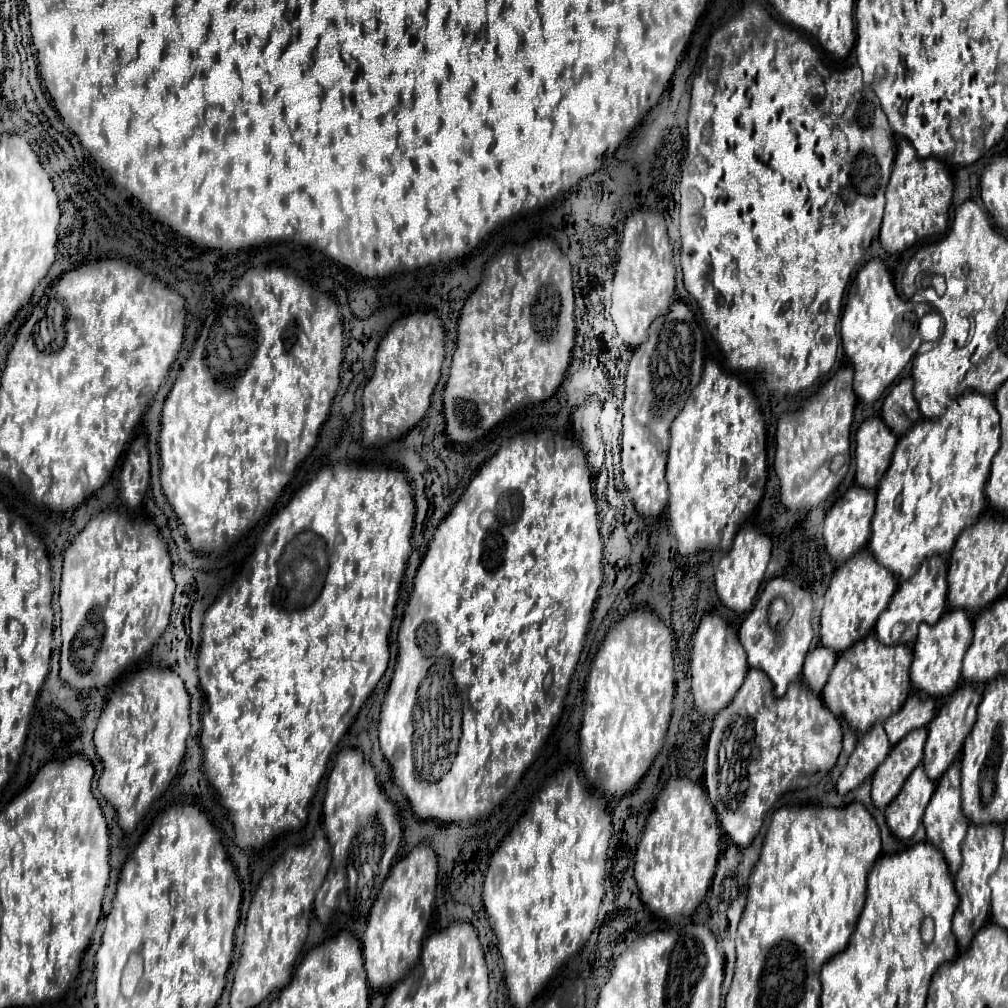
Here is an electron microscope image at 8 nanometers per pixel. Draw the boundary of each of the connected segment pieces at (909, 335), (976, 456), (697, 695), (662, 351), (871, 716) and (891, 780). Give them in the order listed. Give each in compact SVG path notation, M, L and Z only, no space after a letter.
M879 258L869 260L859 270L853 286L849 288L841 318L843 348L855 370L855 394L863 402L877 402L909 364L909 360L917 354L921 346L917 322L919 316L913 310L913 304L897 294L885 264Z
M977 392L963 394L957 402L949 402L939 422L919 420L897 442L889 474L877 488L877 506L873 516L869 550L881 566L891 570L899 580L909 580L921 562L931 556L951 554L959 534L973 526L985 510L985 484L991 470L991 460L999 450L999 412L991 396Z
M717 612L705 614L699 624L699 630L695 632L691 656L691 694L695 698L695 708L709 718L727 708L735 698L737 690L741 688L747 670L747 654L739 644L737 632Z
M677 300L669 314L657 318L649 328L649 340L641 344L627 368L627 388L623 404L623 442L621 468L623 482L639 516L657 520L669 502L665 464L669 452L669 428L683 410L685 400L701 380L703 372L703 332L691 308Z
M869 636L837 658L829 682L821 694L823 702L837 718L847 722L853 732L863 734L871 730L873 724L885 722L901 710L911 692L909 662L913 662L913 652L909 646L885 646L877 642L875 636Z
M927 728L909 732L899 744L893 746L893 754L881 764L881 770L873 776L873 802L879 810L885 810L899 794L907 776L923 760L923 746L927 740Z

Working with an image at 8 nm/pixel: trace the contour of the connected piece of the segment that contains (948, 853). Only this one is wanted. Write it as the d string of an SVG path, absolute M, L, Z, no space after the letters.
M955 760L951 764L951 768L943 774L943 778L937 782L935 794L933 794L933 798L925 810L925 816L923 816L923 824L927 830L927 842L931 846L935 846L945 856L949 872L951 872L951 876L955 876L961 862L963 862L961 842L963 842L967 826L969 826L969 822L961 810L961 764L959 764L959 760Z

